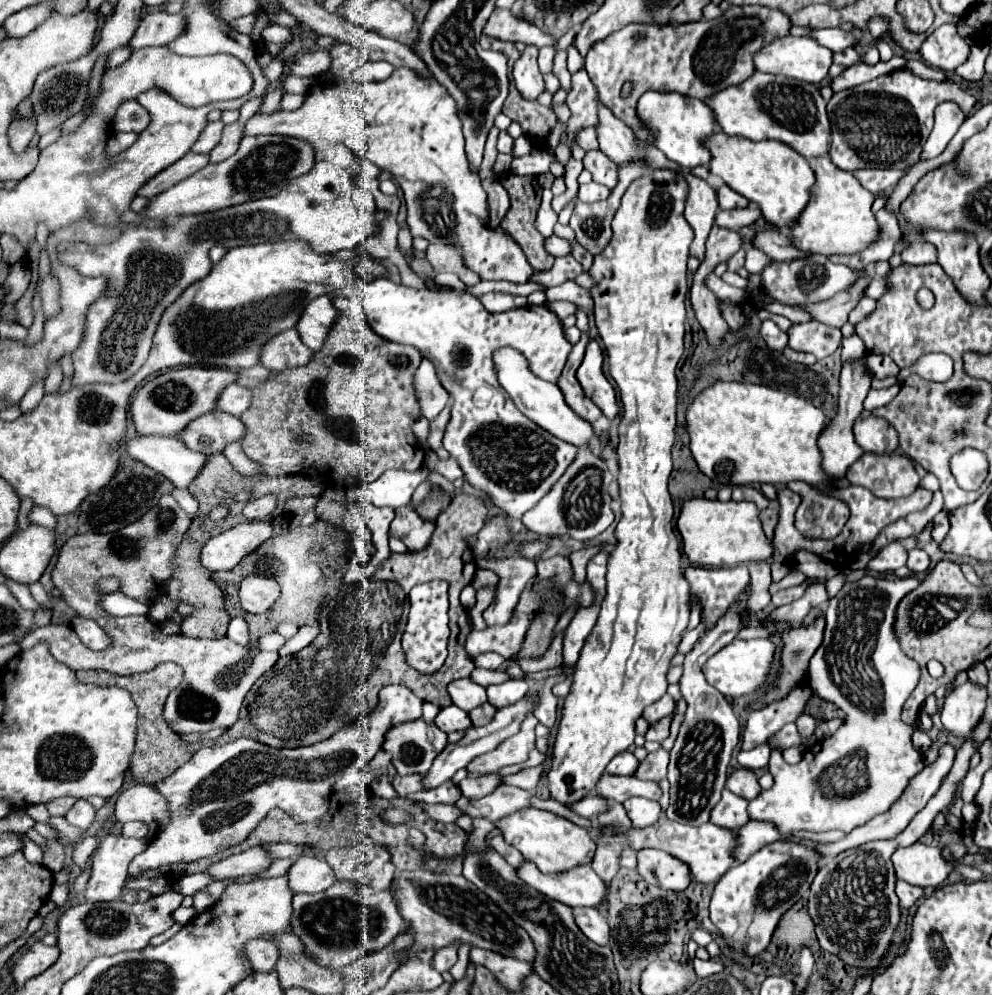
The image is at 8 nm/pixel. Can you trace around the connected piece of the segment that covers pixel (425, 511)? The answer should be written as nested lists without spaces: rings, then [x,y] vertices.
[[[436,488],[436,490],[424,500],[424,504],[419,506],[418,513],[425,520],[432,520],[434,516],[438,516],[438,514],[446,508],[446,504],[448,504],[446,494],[444,494],[440,488]]]

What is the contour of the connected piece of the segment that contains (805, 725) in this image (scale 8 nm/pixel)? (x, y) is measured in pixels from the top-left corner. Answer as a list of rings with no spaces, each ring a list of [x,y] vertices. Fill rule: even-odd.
[[[804,712],[804,714],[796,720],[796,726],[798,726],[798,730],[802,732],[802,738],[804,738],[804,744],[806,744],[806,740],[814,734],[814,730],[816,730],[816,726],[818,726],[818,718],[812,716],[812,714],[808,714],[808,712]]]

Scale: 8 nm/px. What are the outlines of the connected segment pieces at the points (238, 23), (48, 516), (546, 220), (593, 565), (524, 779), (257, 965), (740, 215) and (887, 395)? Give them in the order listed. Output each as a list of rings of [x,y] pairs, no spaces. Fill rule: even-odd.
[[[248,14],[248,16],[242,16],[242,18],[234,20],[230,26],[232,26],[234,30],[242,32],[242,34],[248,34],[248,32],[252,30],[252,26],[254,26],[254,16],[252,16],[252,14]]]
[[[34,506],[30,512],[30,522],[38,524],[42,528],[48,528],[48,530],[56,530],[56,516],[48,508]]]
[[[546,188],[544,190],[544,196],[542,196],[542,206],[540,206],[538,218],[536,218],[536,230],[544,238],[550,238],[552,236],[552,228],[558,222],[558,214],[550,208],[550,200],[552,200],[552,192]]]
[[[598,552],[594,558],[590,558],[588,562],[588,580],[590,584],[596,584],[596,592],[598,592],[598,604],[602,602],[604,598],[604,588],[606,588],[606,580],[604,580],[604,574],[606,574],[606,560],[608,560],[608,554],[606,552]]]
[[[542,766],[538,768],[528,768],[528,770],[522,770],[518,774],[512,774],[512,776],[504,776],[504,784],[512,784],[512,786],[520,786],[524,790],[534,790],[536,788],[536,782],[542,774]]]
[[[262,938],[250,940],[246,944],[246,954],[248,954],[250,962],[252,962],[252,968],[262,970],[262,972],[274,970],[276,960],[278,960],[276,946],[270,940],[262,940]]]
[[[744,208],[744,210],[720,210],[716,214],[716,224],[720,228],[740,230],[744,226],[750,226],[758,216],[760,216],[760,212],[752,210],[752,208]]]
[[[894,384],[892,388],[886,388],[886,390],[870,390],[866,400],[864,400],[864,408],[866,410],[874,410],[874,408],[880,408],[884,404],[890,404],[894,400],[894,396],[898,394],[900,386]]]

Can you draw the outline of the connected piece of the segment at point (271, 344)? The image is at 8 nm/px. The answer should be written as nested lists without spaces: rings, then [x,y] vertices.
[[[296,328],[272,336],[260,350],[260,364],[270,372],[304,366],[312,358],[312,350],[300,342]]]

